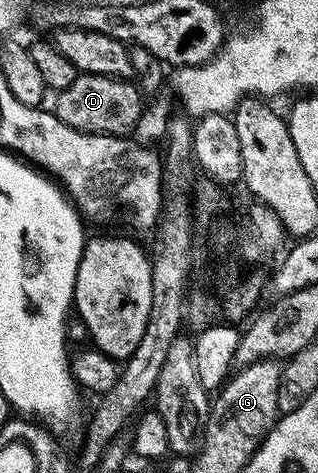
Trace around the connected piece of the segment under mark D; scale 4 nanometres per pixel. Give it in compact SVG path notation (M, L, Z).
M82 73L76 74L73 85L58 92L54 98L55 116L65 125L84 131L86 135L130 136L145 108L144 98L134 82Z

